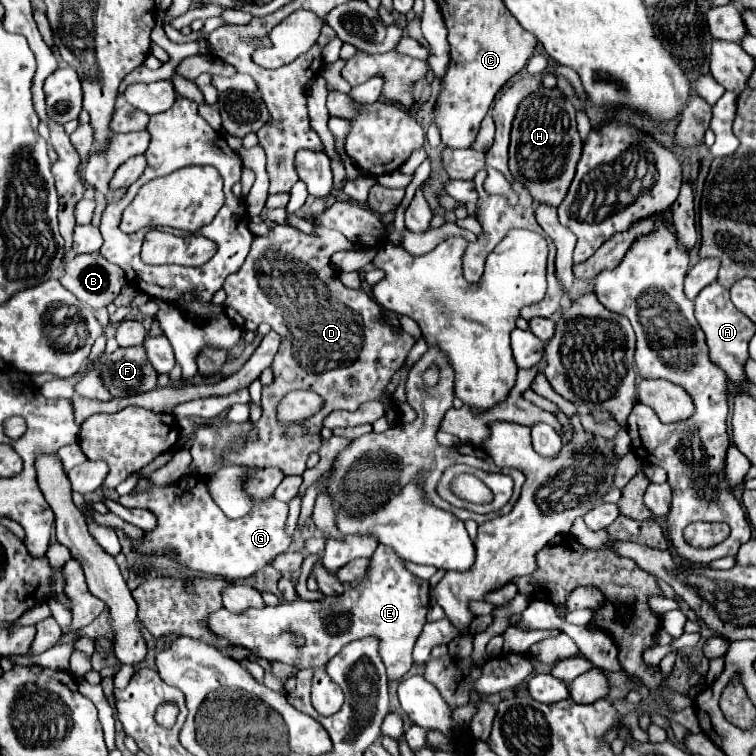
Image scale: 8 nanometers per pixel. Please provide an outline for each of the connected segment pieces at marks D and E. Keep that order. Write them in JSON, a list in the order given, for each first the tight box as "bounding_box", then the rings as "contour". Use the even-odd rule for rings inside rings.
[{"bounding_box":[180,226,416,476],"contour":[[[274,226],[270,230],[270,236],[256,236],[250,256],[246,258],[246,264],[240,268],[238,274],[230,274],[226,278],[224,290],[228,294],[226,302],[224,302],[224,310],[228,314],[228,318],[236,324],[242,326],[246,322],[268,322],[272,326],[272,330],[276,330],[282,336],[282,344],[280,344],[280,352],[274,356],[272,362],[272,372],[274,372],[274,382],[270,386],[262,388],[262,418],[258,422],[252,424],[252,420],[246,422],[226,422],[224,416],[218,416],[212,424],[196,424],[192,418],[184,418],[180,420],[180,430],[182,434],[186,434],[190,438],[190,446],[192,446],[192,438],[208,438],[206,450],[200,448],[200,454],[190,448],[192,452],[192,464],[188,470],[198,470],[198,474],[204,474],[214,470],[216,466],[232,466],[232,464],[246,464],[246,466],[254,466],[254,468],[266,468],[266,466],[278,466],[278,470],[284,472],[284,476],[302,476],[306,470],[306,460],[310,454],[318,452],[322,446],[322,420],[334,412],[334,410],[348,410],[348,412],[356,412],[360,408],[360,404],[364,402],[382,402],[384,404],[384,416],[388,420],[388,424],[396,424],[398,422],[398,410],[394,408],[392,398],[388,396],[386,388],[392,382],[394,374],[402,368],[408,350],[412,348],[412,344],[416,342],[412,336],[408,336],[406,332],[402,332],[402,336],[394,336],[392,330],[380,320],[380,306],[366,294],[366,292],[354,292],[350,288],[346,288],[340,278],[336,268],[330,264],[330,254],[338,252],[340,248],[354,248],[358,244],[354,244],[352,240],[348,240],[346,236],[342,236],[338,230],[328,230],[322,226],[316,226],[316,236],[304,234],[292,226]],[[290,390],[314,390],[324,398],[324,408],[320,412],[314,414],[312,418],[306,421],[306,426],[298,426],[298,424],[278,424],[276,422],[276,404],[278,400],[290,392]],[[250,432],[256,432],[256,436],[252,438]],[[242,440],[242,448],[240,452],[228,452],[226,460],[222,456],[224,446]]]},{"bounding_box":[208,544,428,716],"contour":[[[380,544],[370,558],[364,578],[342,596],[324,596],[314,602],[282,602],[276,608],[252,608],[240,616],[222,608],[210,616],[208,624],[218,636],[224,636],[234,644],[242,644],[252,652],[260,652],[266,660],[290,664],[298,670],[312,670],[312,706],[318,714],[330,716],[336,714],[345,701],[341,688],[326,674],[326,664],[330,658],[334,658],[346,644],[364,636],[374,636],[380,640],[378,654],[386,666],[388,680],[402,680],[412,668],[412,648],[426,624],[428,602],[428,582],[408,572],[404,560],[394,552],[394,548]],[[296,636],[304,638],[302,648],[294,646]]]}]

